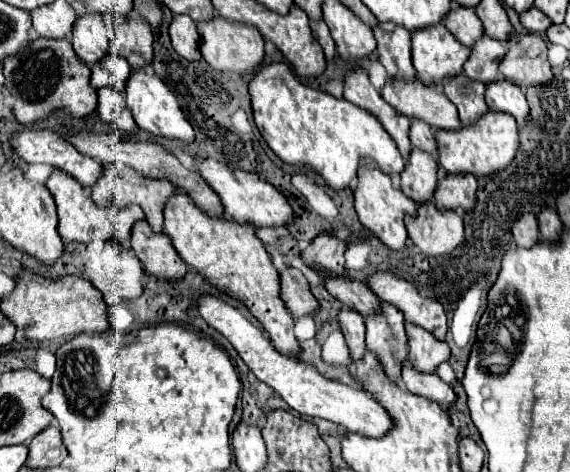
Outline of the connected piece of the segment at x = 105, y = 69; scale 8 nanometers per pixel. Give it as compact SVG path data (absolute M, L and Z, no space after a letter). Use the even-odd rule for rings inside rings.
M108 53L108 55L104 55L104 59L96 61L96 65L92 65L90 69L92 69L90 85L94 89L110 85L110 87L118 89L120 93L126 91L126 81L128 81L128 75L132 69L130 69L128 61L124 61L124 57L116 57L116 53Z

